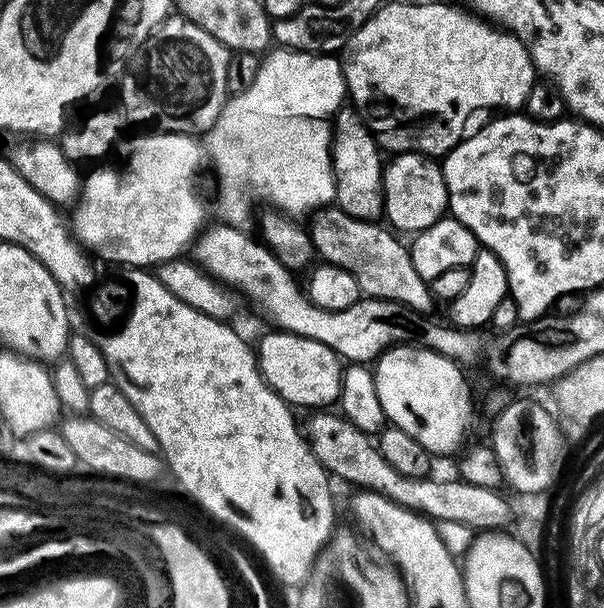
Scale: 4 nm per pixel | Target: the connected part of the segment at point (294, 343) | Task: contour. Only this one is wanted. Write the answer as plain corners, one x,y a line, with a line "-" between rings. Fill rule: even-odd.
272,330
260,344
257,343
256,353
264,380
291,407
320,410
339,401
344,368
336,352
324,343
294,335
293,332

